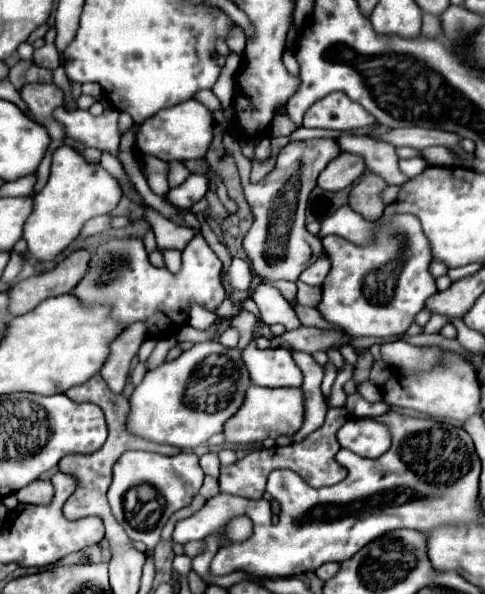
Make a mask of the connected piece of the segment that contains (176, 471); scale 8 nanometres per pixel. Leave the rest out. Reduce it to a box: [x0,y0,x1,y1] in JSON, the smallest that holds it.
[108,451,204,535]

